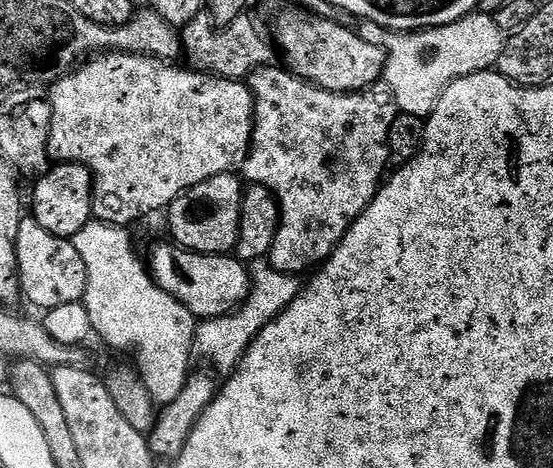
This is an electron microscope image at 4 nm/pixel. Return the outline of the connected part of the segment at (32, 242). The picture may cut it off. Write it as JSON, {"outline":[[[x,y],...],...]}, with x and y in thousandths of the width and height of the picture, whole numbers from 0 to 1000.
{"outline":[[[42,466],[36,500],[29,500],[29,560],[40,632],[71,662],[116,654],[139,641],[154,643],[159,577],[152,577],[152,551],[145,551],[132,511],[80,491],[69,470]]]}

